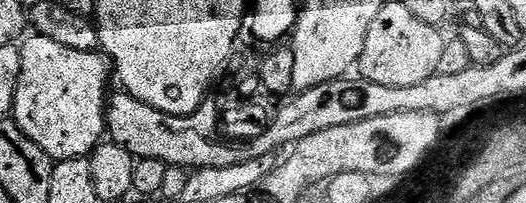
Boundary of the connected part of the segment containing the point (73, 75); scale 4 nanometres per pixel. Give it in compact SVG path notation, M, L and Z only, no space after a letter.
M45 36L29 37L20 44L22 74L18 74L16 124L53 161L87 158L106 136L108 76L110 80L113 65L103 51L70 50L70 46L58 46Z

